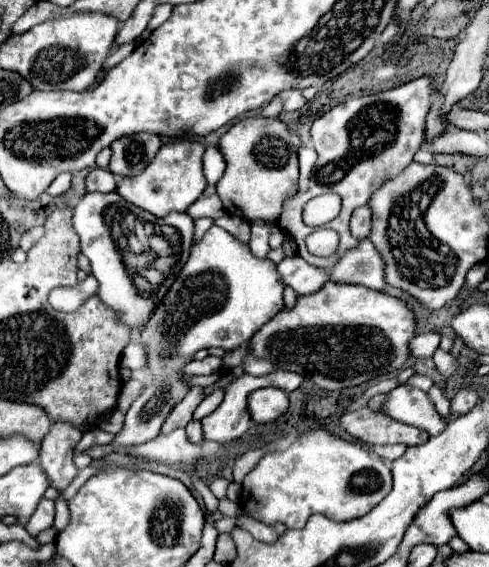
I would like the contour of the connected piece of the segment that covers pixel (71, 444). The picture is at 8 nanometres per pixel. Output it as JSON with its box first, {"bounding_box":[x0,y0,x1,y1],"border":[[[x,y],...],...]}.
{"bounding_box":[38,421,80,491],"border":[[[60,421],[60,425],[50,425],[48,437],[42,441],[38,465],[46,471],[50,485],[60,491],[64,491],[78,473],[72,465],[72,455],[80,439],[80,429],[72,429],[72,425],[64,425],[64,421]]]}

